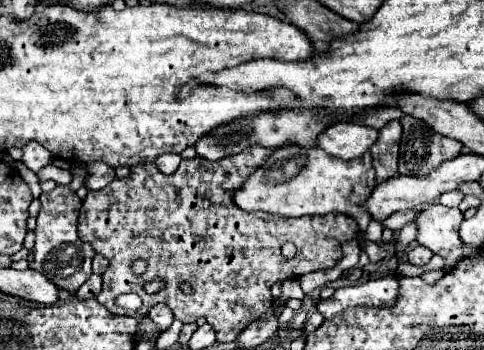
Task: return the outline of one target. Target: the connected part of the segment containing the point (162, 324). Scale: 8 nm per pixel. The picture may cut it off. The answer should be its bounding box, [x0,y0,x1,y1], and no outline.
[149,304,173,330]

